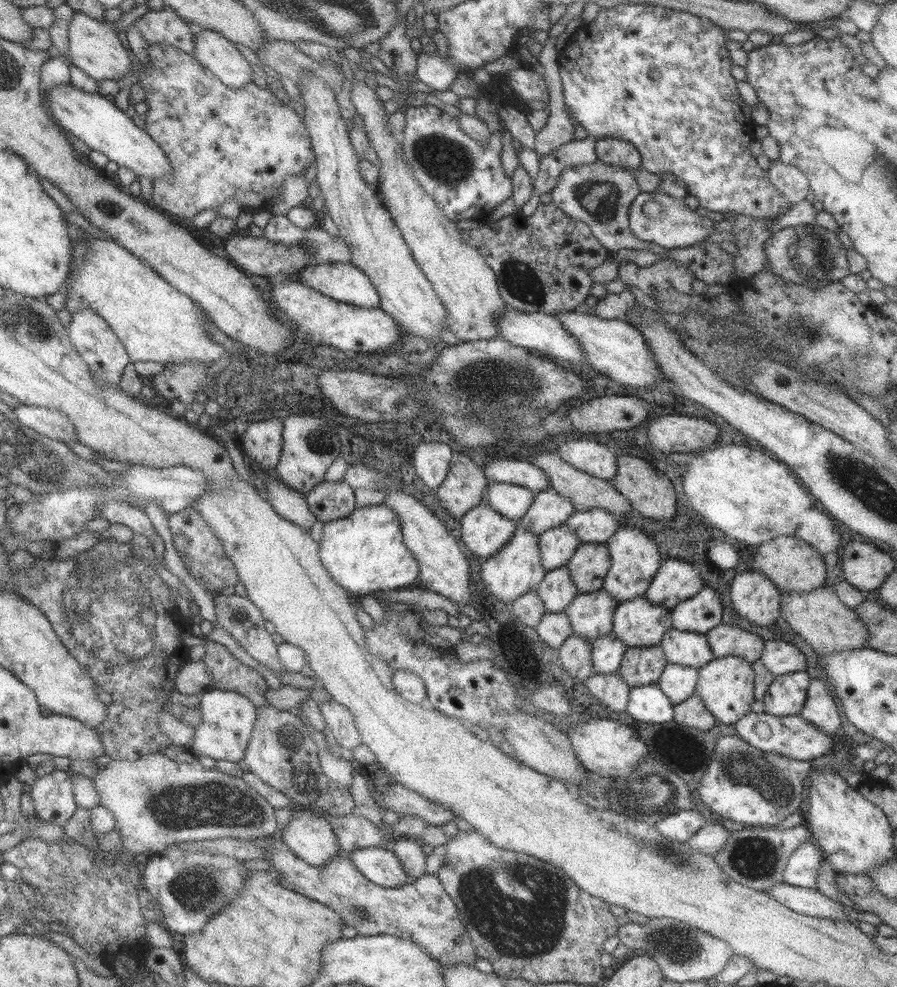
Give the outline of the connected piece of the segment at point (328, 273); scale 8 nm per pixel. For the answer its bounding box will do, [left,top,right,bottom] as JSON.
[296,262,380,308]

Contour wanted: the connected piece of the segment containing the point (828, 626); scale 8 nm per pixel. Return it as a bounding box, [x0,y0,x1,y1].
[781,585,870,656]

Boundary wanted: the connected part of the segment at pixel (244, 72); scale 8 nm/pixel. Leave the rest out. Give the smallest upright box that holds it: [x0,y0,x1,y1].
[194,27,254,88]

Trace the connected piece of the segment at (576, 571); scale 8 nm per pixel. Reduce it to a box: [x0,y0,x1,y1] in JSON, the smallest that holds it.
[567,543,611,592]

